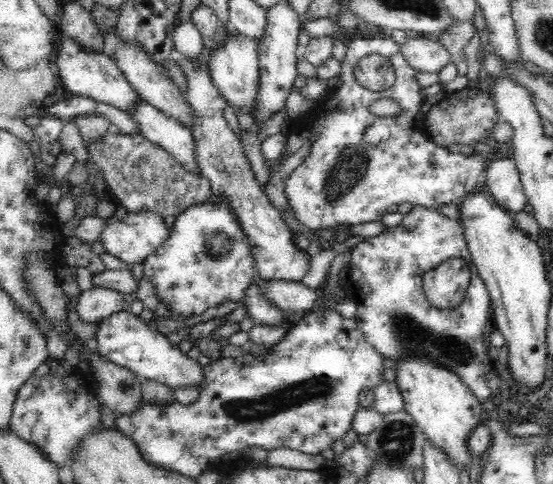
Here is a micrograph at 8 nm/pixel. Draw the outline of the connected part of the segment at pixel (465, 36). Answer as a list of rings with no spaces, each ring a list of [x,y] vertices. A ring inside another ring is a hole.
[[[474,18],[458,22],[452,29],[448,29],[438,40],[448,51],[449,61],[454,63],[456,73],[466,75],[468,65],[463,57],[463,49],[474,35]]]

